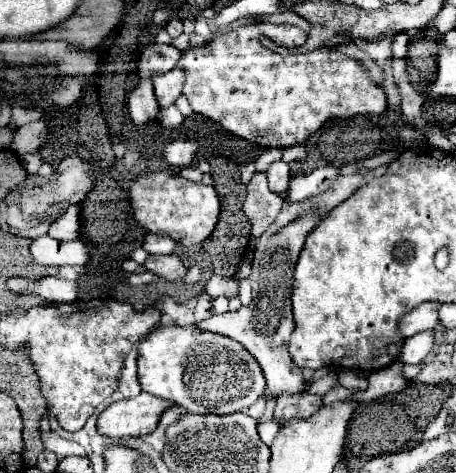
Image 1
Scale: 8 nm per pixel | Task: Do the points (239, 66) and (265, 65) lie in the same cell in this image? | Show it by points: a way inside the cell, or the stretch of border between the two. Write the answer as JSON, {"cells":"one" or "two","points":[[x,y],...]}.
{"cells":"one","points":[[263,61]]}

